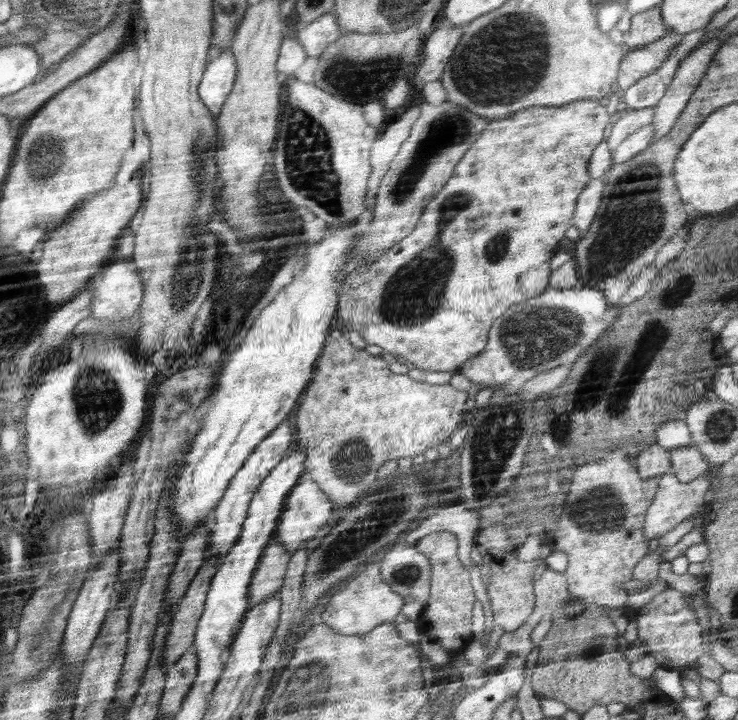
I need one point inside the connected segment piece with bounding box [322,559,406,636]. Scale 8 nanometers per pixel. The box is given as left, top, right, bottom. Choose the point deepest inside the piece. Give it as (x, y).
(362, 604)

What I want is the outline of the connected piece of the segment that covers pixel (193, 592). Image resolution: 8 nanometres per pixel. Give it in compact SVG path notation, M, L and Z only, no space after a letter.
M212 555L210 559L205 559L190 581L183 600L175 608L170 634L164 644L164 664L171 666L191 648L212 577L222 559L223 555Z

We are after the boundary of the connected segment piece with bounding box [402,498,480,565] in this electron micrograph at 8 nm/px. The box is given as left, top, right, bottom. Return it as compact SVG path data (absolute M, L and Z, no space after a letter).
M454 500L454 506L442 508L438 514L426 518L420 522L416 530L403 534L404 543L416 546L420 539L436 531L450 531L459 536L460 560L464 565L471 564L471 550L473 548L474 535L479 525L480 514L477 510L471 510L466 503Z

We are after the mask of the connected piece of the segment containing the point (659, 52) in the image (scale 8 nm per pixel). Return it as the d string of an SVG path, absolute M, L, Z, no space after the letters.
M666 35L661 40L648 44L646 47L630 50L619 68L620 91L630 88L641 78L656 71L666 57L670 57L670 50L674 49L676 41L674 36Z

